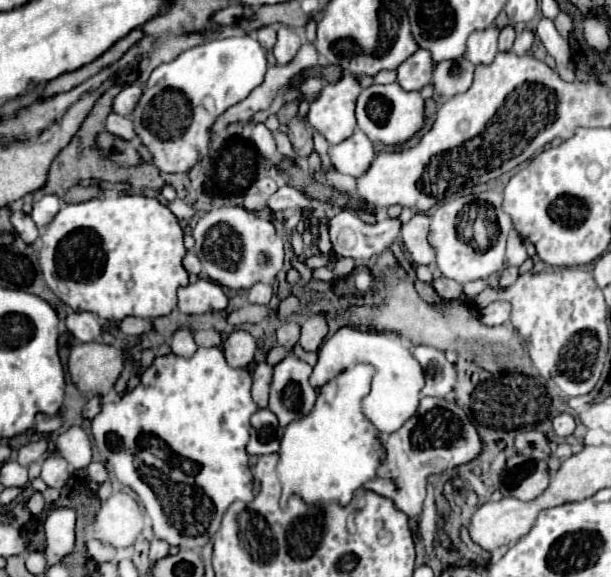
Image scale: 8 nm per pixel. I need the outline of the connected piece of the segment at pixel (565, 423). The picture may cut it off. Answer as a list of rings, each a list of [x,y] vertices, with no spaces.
[[[558,414],[558,416],[554,418],[554,432],[556,432],[560,438],[570,436],[570,434],[574,432],[574,428],[576,428],[576,422],[574,422],[574,418],[572,418],[570,414]]]

